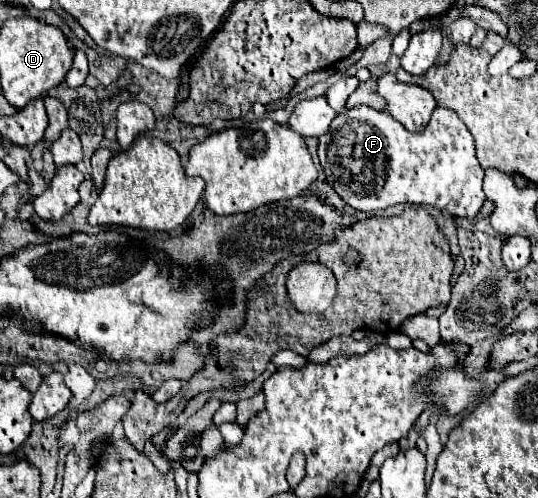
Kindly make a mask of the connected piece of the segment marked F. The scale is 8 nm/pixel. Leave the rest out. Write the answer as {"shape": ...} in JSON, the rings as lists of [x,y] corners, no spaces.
{"shape":[[[366,105],[348,109],[346,113],[340,113],[334,119],[328,133],[320,137],[318,159],[326,173],[328,185],[350,207],[366,213],[384,211],[386,207],[400,203],[412,203],[412,205],[430,205],[452,217],[474,219],[486,199],[482,191],[484,169],[476,159],[472,133],[466,129],[466,125],[458,119],[458,115],[452,109],[444,109],[444,107],[434,109],[428,129],[420,135],[406,133],[406,129],[396,119],[386,115],[386,111],[376,111]]]}

